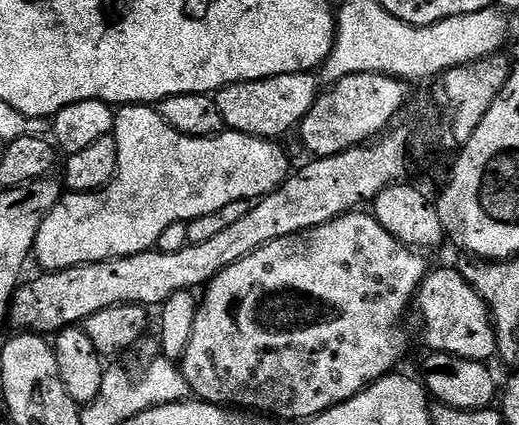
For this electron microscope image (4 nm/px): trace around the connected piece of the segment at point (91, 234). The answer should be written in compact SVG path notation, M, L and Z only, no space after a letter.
M149 104L120 107L116 111L113 120L112 135L113 139L117 141L117 147L119 148L117 175L113 177L111 184L107 184L101 190L96 190L94 194L62 193L61 199L57 201L55 208L49 213L47 220L43 220L43 224L39 228L39 236L35 247L35 262L37 258L42 271L66 270L72 266L87 264L88 262L102 262L112 258L126 258L127 256L142 254L144 250L151 250L156 247L159 236L163 236L163 232L167 232L167 228L171 228L171 224L176 222L188 224L199 216L211 216L211 212L219 212L219 208L227 208L227 204L235 204L246 200L260 200L272 190L276 190L291 173L289 158L277 147L278 143L276 141L268 138L252 138L250 134L239 134L236 132L222 132L215 138L192 138L186 134L180 134L175 128L171 128L171 124L164 122L160 113Z

